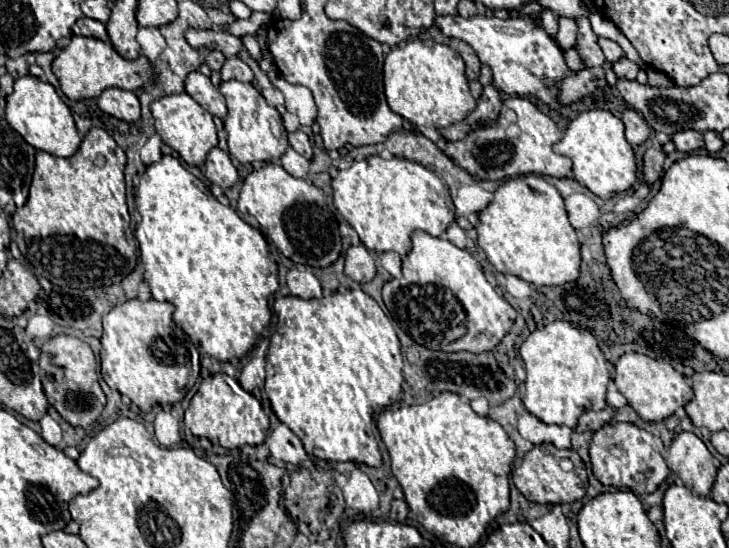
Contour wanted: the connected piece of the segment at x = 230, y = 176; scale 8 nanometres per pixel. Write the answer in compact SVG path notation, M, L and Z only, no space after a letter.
M212 148L208 152L202 172L212 184L218 184L222 190L232 188L238 182L238 172L236 172L230 156L226 152L222 152L220 148Z

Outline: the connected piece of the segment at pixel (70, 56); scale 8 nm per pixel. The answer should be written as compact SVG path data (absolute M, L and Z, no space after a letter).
M72 36L68 46L64 46L60 56L54 60L52 70L60 82L62 92L70 100L98 98L106 88L112 88L112 86L124 88L124 90L138 90L148 80L154 78L154 66L144 56L138 56L136 60L126 60L114 50L110 42L102 42L86 36Z

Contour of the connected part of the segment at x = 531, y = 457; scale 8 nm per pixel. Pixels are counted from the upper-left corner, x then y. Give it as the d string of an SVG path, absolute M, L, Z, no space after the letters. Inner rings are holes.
M554 444L534 446L524 456L524 462L512 472L512 480L514 480L516 488L530 502L536 502L536 504L572 504L574 500L584 498L586 488L588 488L588 474L586 474L586 466L584 466L582 458L574 450L558 450ZM562 458L570 458L574 464L580 466L580 470L574 468L570 472L564 472L560 468Z

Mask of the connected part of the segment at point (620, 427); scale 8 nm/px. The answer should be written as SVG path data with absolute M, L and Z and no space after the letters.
M606 424L594 432L590 444L592 472L604 486L616 486L620 490L632 490L634 494L652 494L670 474L664 462L664 444L658 436L634 426L634 424Z

